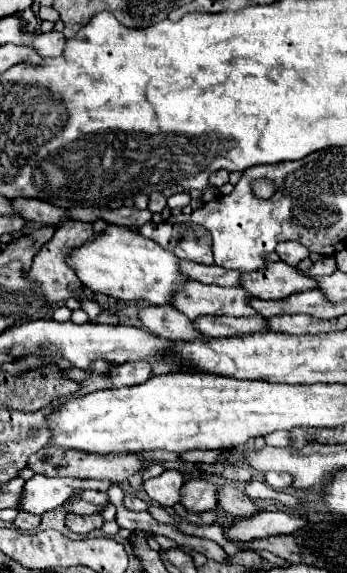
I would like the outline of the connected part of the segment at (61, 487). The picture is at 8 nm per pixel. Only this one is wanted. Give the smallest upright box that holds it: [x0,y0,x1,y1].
[18,475,110,515]

